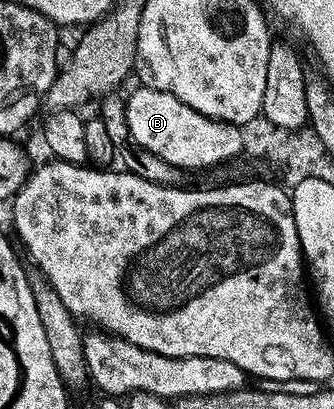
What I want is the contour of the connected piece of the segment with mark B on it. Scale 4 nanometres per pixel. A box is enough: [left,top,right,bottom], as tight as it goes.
[126,86,245,174]

